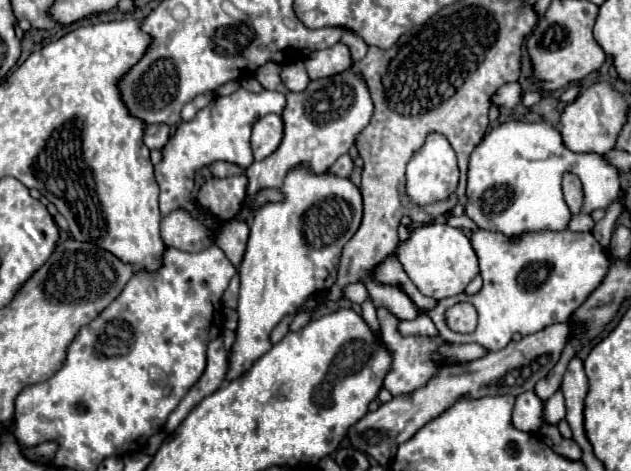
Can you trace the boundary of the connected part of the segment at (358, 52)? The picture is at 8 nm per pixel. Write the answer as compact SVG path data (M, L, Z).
M345 32L341 44L345 44L347 48L351 48L351 58L353 58L353 60L363 58L363 56L367 54L367 48L369 48L359 36L355 36L355 32Z

